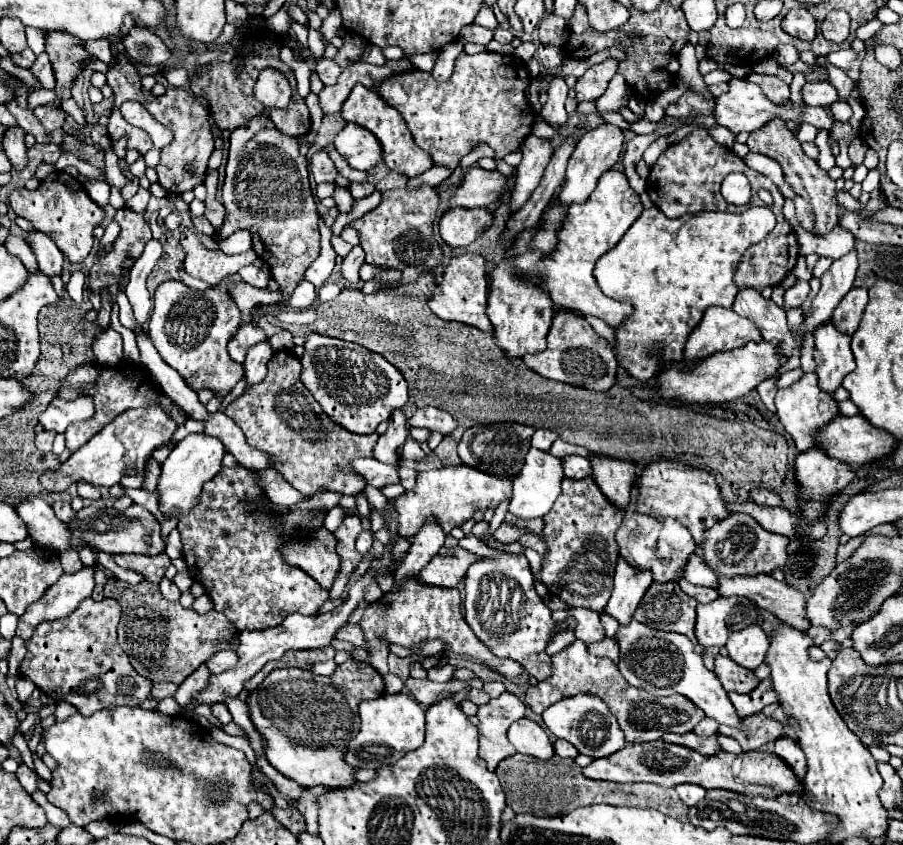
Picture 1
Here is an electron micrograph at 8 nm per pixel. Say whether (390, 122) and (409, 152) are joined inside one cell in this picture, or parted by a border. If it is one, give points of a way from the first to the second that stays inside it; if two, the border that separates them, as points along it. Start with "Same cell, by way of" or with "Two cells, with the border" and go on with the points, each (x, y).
Same cell, by way of (391, 146)

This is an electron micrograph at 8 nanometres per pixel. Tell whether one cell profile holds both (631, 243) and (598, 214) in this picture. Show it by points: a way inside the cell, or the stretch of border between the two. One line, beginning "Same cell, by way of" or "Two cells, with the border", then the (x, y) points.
Two cells, with the border (603, 255), (606, 255), (607, 251), (610, 251), (613, 247), (617, 246), (617, 243), (621, 242), (623, 235), (627, 234), (631, 225), (641, 215)

